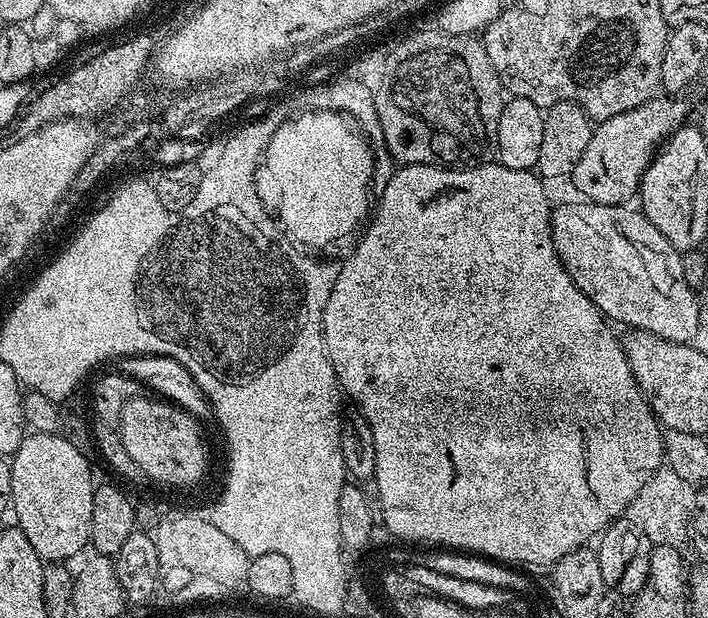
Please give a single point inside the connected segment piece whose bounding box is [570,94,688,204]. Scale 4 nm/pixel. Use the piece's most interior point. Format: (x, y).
(611, 169)

